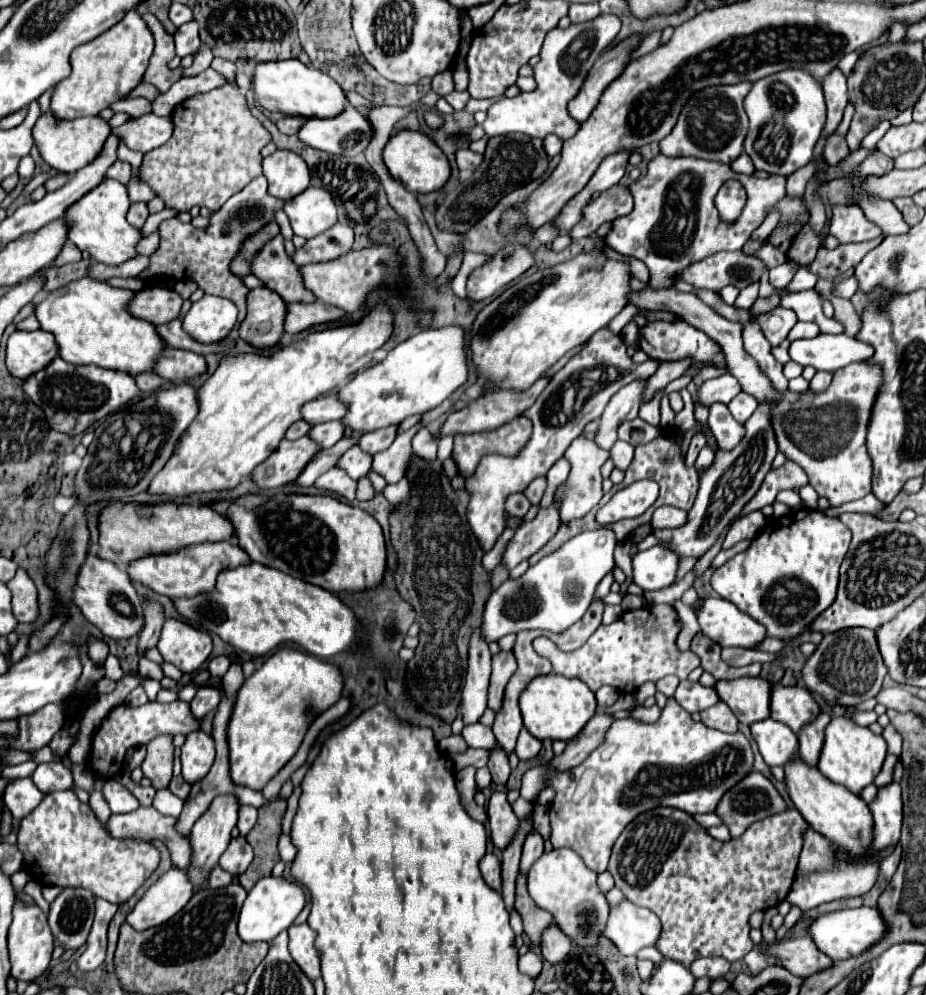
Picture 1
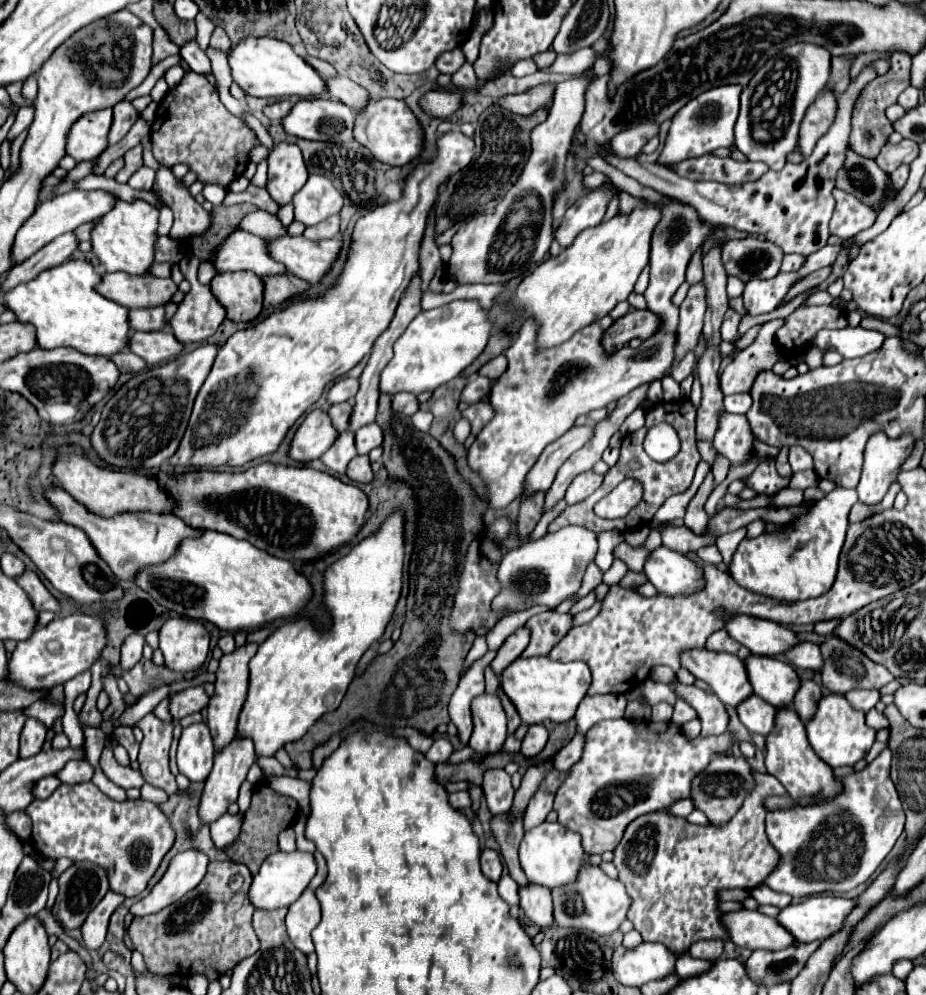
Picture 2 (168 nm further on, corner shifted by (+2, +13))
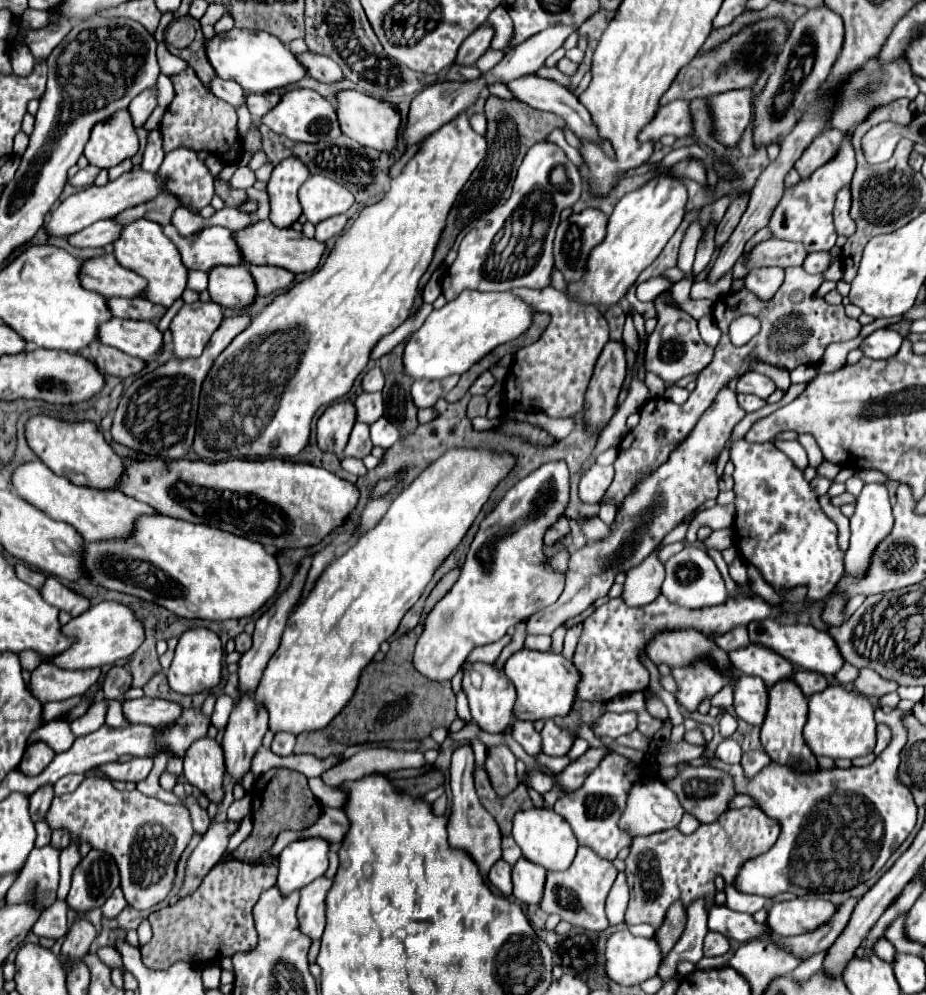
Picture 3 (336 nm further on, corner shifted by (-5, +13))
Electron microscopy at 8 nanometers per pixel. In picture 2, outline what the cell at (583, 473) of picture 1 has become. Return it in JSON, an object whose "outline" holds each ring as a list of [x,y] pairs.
{"outline":[[[584,471],[578,477],[574,477],[572,485],[566,489],[566,501],[568,505],[580,503],[586,497],[590,497],[598,487],[602,485],[602,475],[594,473],[594,471]]]}

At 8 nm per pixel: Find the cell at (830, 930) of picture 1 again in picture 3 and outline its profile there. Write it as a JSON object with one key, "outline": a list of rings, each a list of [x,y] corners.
{"outline":[[[793,899],[769,907],[767,925],[775,935],[791,937],[813,931],[831,921],[837,905],[827,899]]]}

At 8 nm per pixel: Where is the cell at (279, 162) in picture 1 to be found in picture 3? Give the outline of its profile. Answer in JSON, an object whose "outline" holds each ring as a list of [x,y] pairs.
{"outline":[[[291,155],[275,165],[271,179],[267,183],[269,199],[271,199],[271,223],[277,227],[289,227],[301,215],[301,205],[297,199],[299,187],[309,179],[307,165],[297,157]]]}

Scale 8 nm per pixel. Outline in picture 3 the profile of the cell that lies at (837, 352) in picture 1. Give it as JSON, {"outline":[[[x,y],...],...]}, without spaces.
{"outline":[[[885,327],[885,329],[877,329],[875,333],[867,335],[863,339],[863,343],[859,345],[859,349],[863,351],[865,357],[889,359],[889,357],[893,357],[899,351],[901,341],[903,341],[903,337],[897,331]]]}

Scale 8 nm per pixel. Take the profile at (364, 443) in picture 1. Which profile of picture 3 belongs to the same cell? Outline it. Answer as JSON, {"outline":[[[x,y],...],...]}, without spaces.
{"outline":[[[415,381],[411,387],[411,397],[417,409],[433,407],[439,397],[443,397],[439,381]]]}

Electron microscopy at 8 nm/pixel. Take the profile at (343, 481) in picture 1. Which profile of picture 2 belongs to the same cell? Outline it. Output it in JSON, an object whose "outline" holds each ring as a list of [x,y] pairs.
{"outline":[[[340,433],[336,443],[320,457],[320,461],[332,469],[334,473],[346,473],[346,465],[356,457],[356,447],[354,447],[354,433]]]}

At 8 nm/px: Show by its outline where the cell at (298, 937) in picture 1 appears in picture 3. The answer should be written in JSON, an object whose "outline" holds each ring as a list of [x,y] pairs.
{"outline":[[[321,877],[309,883],[307,887],[301,889],[301,901],[297,907],[297,919],[299,919],[299,929],[305,933],[311,941],[321,939],[323,929],[325,929],[325,895],[331,887],[331,879]]]}

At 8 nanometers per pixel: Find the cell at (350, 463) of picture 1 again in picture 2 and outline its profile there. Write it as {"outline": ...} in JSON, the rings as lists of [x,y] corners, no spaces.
{"outline":[[[376,421],[356,431],[356,449],[360,455],[368,455],[374,447],[380,447],[380,445],[382,445],[382,429],[378,427]]]}

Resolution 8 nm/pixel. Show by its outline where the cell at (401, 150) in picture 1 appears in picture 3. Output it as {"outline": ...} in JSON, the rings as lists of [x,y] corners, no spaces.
{"outline":[[[339,91],[337,93],[337,113],[341,129],[347,137],[357,141],[363,147],[371,147],[377,151],[393,151],[397,147],[397,135],[401,127],[401,113],[389,101],[379,101],[359,91]]]}

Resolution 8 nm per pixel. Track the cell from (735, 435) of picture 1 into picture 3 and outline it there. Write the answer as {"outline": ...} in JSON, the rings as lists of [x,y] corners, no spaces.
{"outline":[[[743,437],[731,443],[731,461],[735,463],[735,547],[745,563],[753,563],[775,591],[795,585],[807,585],[811,601],[821,601],[843,577],[843,551],[837,547],[837,527],[819,507],[817,495],[811,491],[803,473],[781,453],[775,443],[749,443]]]}

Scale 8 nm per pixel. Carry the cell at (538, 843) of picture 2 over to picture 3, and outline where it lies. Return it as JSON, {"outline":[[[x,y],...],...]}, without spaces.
{"outline":[[[533,807],[529,811],[517,813],[513,821],[513,839],[521,847],[523,857],[535,865],[545,867],[545,871],[565,871],[571,865],[575,851],[579,847],[569,823],[547,807],[545,809]]]}

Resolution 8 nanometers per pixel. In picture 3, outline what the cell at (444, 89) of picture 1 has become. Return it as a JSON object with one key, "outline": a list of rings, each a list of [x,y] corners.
{"outline":[[[483,23],[475,33],[471,33],[471,37],[467,37],[467,41],[463,41],[463,45],[457,51],[457,65],[475,65],[475,61],[489,49],[493,37],[493,29],[489,23]]]}

